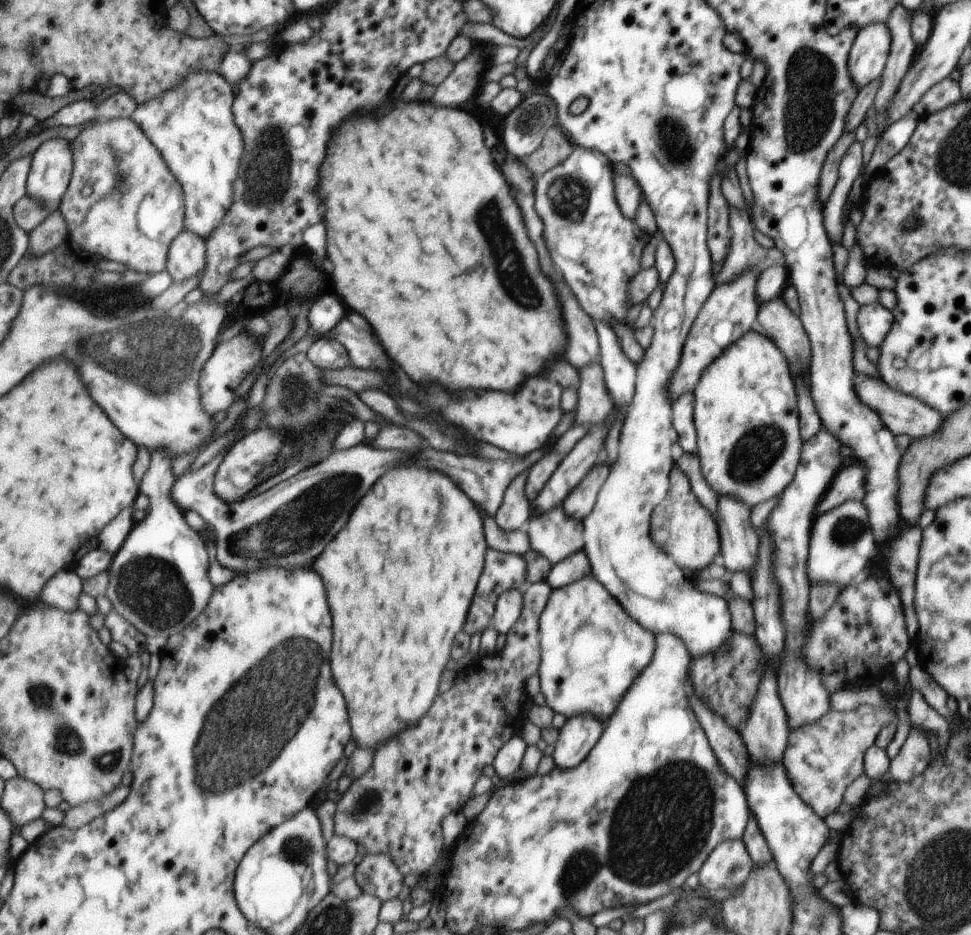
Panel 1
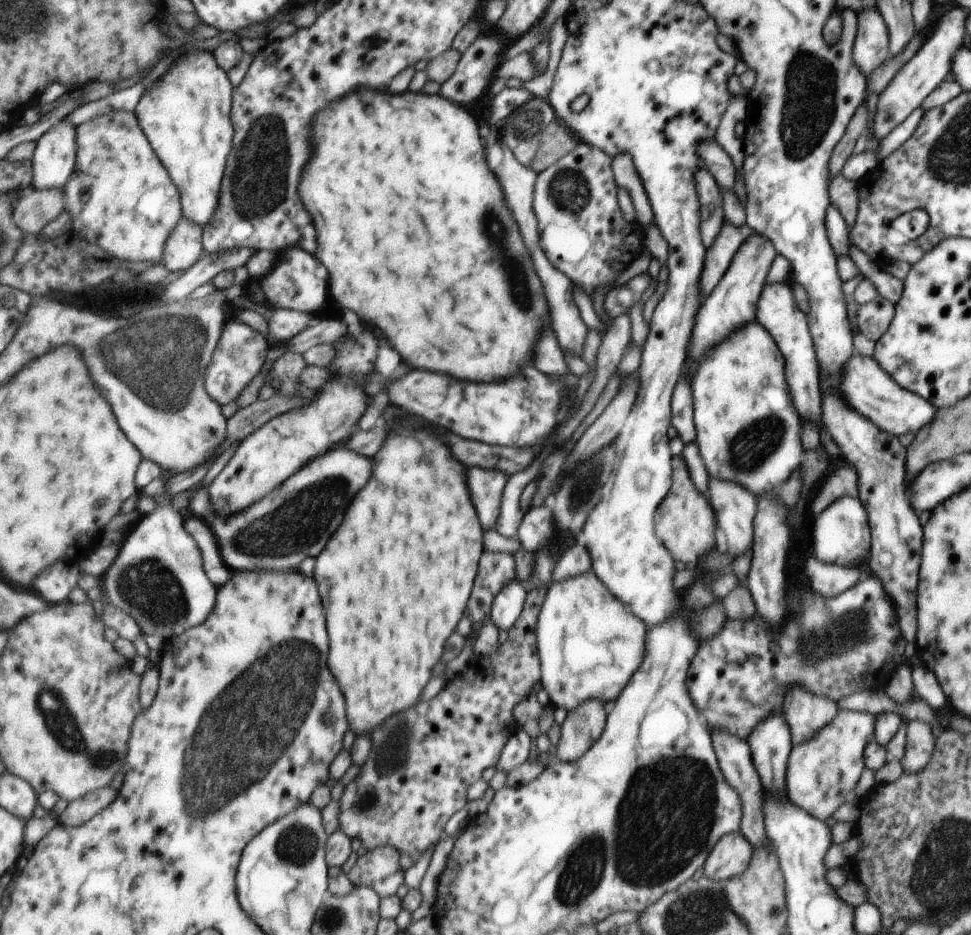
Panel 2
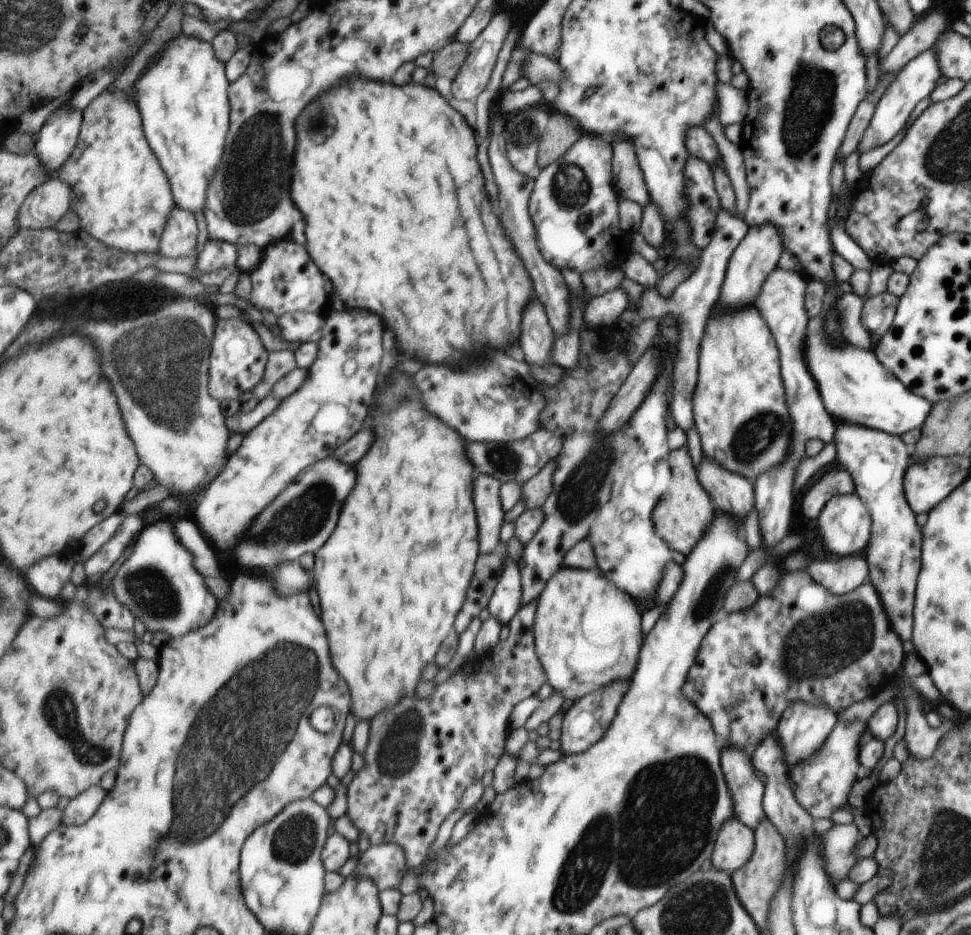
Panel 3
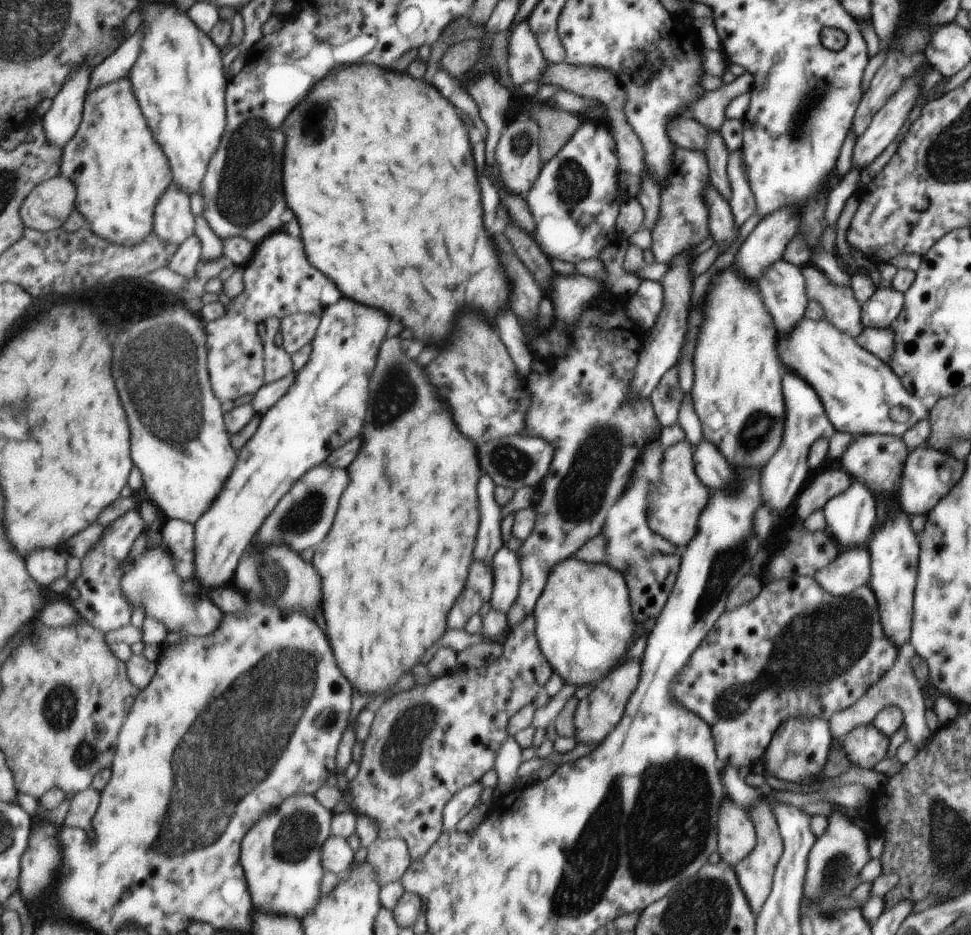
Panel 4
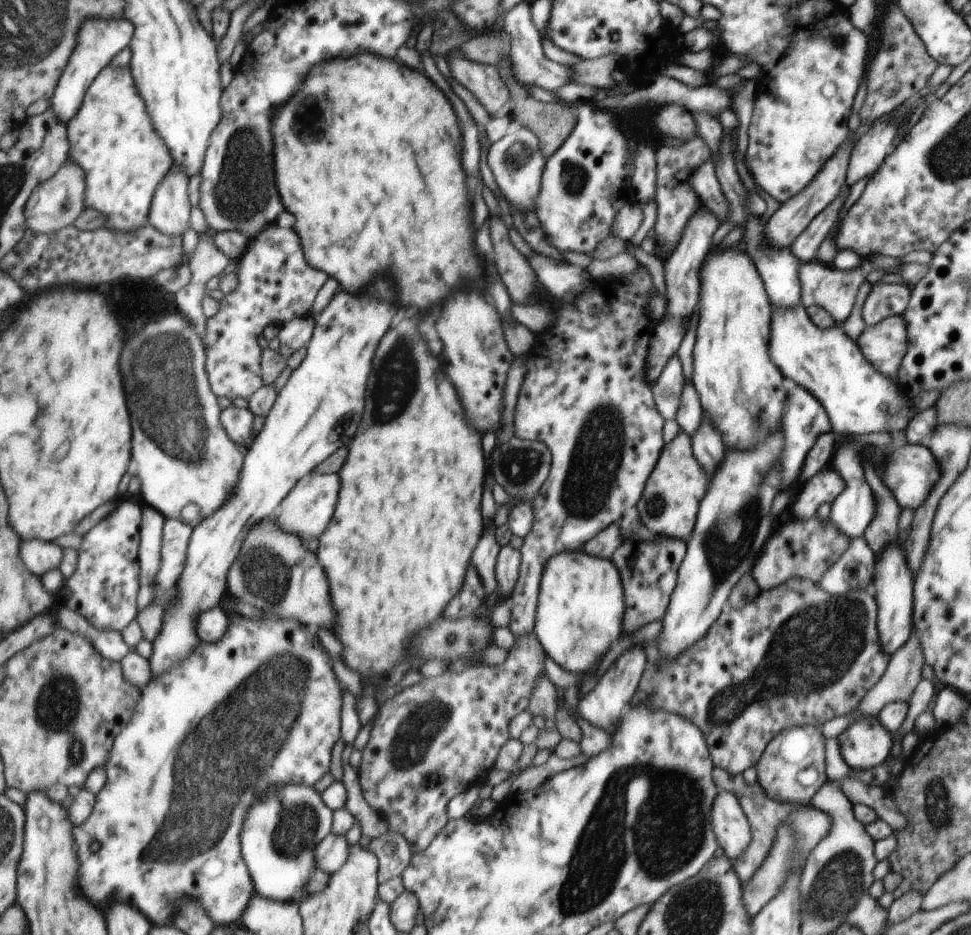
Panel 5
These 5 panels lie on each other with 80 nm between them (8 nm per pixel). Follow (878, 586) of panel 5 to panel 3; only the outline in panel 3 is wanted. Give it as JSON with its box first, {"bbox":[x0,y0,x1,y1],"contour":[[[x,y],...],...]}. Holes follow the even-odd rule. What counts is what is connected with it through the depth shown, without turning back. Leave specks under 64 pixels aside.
{"bbox":[833,424,921,641],"contour":[[[837,424],[833,436],[837,446],[837,462],[857,476],[857,494],[869,504],[869,512],[873,512],[873,542],[869,542],[869,552],[863,552],[869,570],[867,579],[877,589],[893,632],[901,641],[910,640],[921,546],[921,534],[915,524],[915,516],[911,518],[911,510],[903,500],[901,488],[905,468],[911,464],[910,449],[901,437],[861,426]]]}

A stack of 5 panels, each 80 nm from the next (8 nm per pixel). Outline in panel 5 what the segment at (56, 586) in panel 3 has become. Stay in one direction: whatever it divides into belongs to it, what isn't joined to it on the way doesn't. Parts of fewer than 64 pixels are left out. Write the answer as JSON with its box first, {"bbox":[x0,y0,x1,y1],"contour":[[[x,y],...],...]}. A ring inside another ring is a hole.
{"bbox":[20,540,65,578],"contour":[[[29,540],[29,542],[21,542],[20,546],[21,558],[25,560],[27,568],[35,576],[43,578],[51,570],[60,570],[65,552],[57,544],[43,540]]]}

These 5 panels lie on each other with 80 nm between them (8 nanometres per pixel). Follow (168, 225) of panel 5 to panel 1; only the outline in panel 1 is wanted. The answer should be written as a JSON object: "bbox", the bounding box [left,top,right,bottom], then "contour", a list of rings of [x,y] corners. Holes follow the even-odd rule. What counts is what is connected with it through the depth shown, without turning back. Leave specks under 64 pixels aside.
{"bbox":[168,231,207,283],"contour":[[[184,231],[169,250],[168,267],[172,283],[185,282],[206,270],[207,244],[199,234]]]}

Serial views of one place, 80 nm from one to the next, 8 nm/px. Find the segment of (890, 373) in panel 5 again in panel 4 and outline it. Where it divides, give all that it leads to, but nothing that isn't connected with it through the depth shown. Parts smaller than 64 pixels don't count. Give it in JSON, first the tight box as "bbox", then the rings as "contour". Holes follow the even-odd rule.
{"bbox":[856,324,894,365],"contour":[[[891,324],[886,327],[863,327],[862,331],[856,336],[857,344],[870,352],[875,358],[878,358],[886,365],[894,356],[894,330]]]}

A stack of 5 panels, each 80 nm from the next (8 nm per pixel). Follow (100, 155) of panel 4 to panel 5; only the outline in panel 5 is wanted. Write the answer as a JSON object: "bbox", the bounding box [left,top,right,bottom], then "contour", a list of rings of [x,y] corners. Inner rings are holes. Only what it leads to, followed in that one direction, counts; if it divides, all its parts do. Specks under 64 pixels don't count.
{"bbox":[68,65,174,232],"contour":[[[108,65],[91,84],[81,110],[68,128],[69,159],[85,172],[84,205],[107,218],[106,227],[129,232],[150,223],[157,188],[168,179],[174,161],[153,128],[129,66]]]}

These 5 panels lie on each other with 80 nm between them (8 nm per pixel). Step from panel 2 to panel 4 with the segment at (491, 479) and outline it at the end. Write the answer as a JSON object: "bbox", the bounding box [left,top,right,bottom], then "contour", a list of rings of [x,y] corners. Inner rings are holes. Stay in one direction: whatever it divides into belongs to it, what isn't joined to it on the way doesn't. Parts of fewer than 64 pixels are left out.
{"bbox":[473,474,502,565],"contour":[[[485,474],[481,476],[481,536],[477,536],[477,552],[473,560],[489,565],[493,555],[502,547],[500,537],[500,505],[493,500],[493,482]]]}

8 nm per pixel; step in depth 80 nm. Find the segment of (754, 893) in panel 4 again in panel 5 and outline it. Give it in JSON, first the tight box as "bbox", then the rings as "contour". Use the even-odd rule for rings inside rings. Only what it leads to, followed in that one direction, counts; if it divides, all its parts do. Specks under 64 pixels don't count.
{"bbox":[733,781,807,884],"contour":[[[756,781],[755,784],[743,786],[741,795],[739,796],[739,804],[748,818],[748,824],[751,826],[752,842],[749,843],[744,854],[741,855],[739,859],[733,861],[733,865],[735,866],[735,872],[737,877],[740,878],[740,881],[751,884],[756,876],[756,872],[764,866],[766,859],[770,855],[770,851],[774,847],[780,824],[791,812],[801,810],[801,808],[807,808],[807,805],[773,801],[772,798],[768,797],[764,792],[764,789],[759,786],[759,782]]]}

